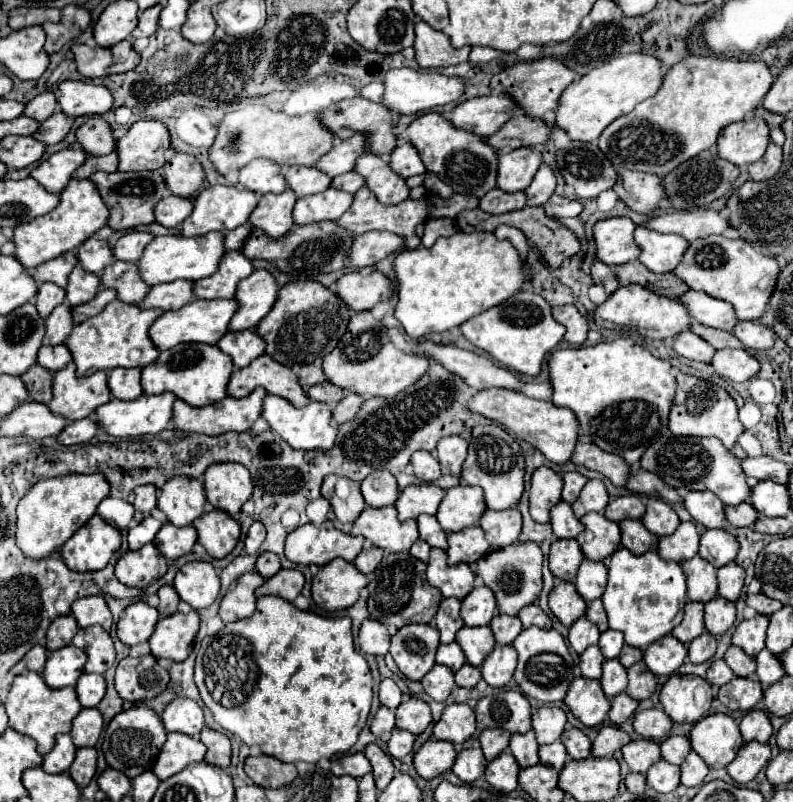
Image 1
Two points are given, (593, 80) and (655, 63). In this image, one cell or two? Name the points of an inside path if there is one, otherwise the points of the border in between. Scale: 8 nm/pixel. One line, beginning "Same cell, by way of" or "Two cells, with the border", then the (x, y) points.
Same cell, by way of (624, 80)

